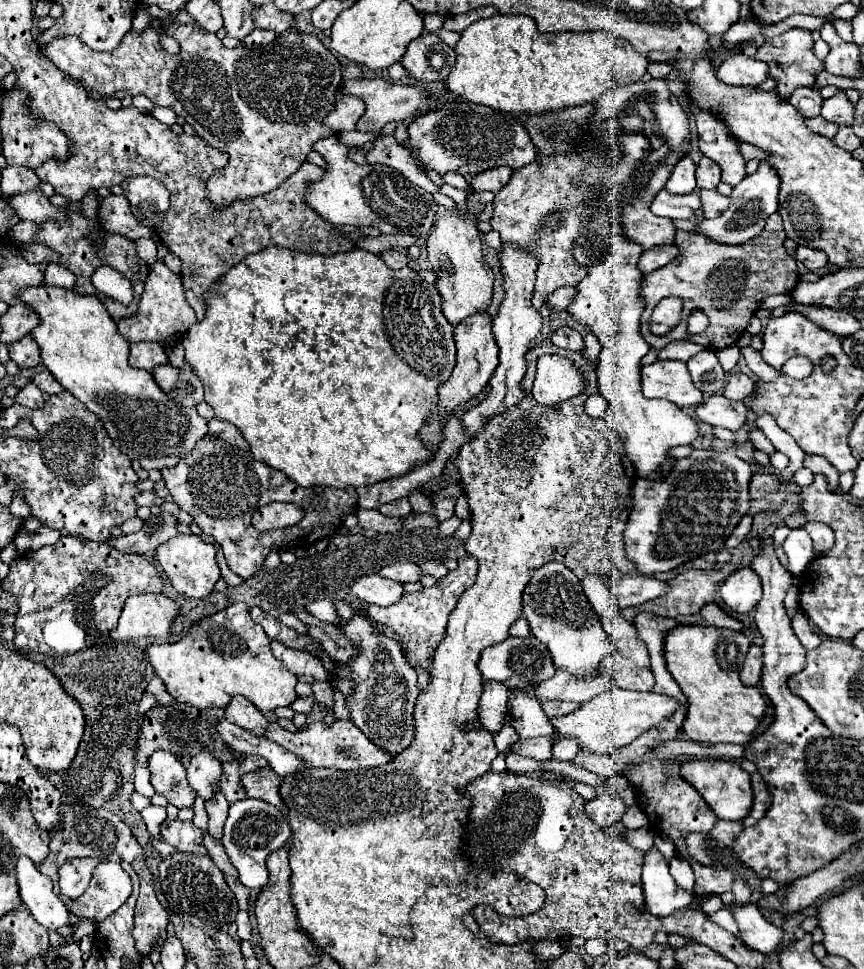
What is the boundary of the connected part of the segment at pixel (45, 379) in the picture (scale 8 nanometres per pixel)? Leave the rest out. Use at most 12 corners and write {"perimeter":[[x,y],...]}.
{"perimeter":[[50,371],[38,373],[32,381],[46,395],[64,391]]}

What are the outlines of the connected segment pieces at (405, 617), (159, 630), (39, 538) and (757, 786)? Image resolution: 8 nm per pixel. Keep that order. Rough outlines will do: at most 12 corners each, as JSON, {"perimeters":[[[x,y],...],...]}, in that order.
{"perimeters":[[[458,559],[434,587],[404,593],[368,616],[404,641],[410,665],[428,669],[450,611],[474,585],[478,563]],[[164,593],[126,599],[110,639],[170,637],[180,605]],[[44,526],[32,537],[30,551],[54,545],[61,534]],[[752,775],[754,805],[744,825],[754,825],[772,803],[768,785]]]}

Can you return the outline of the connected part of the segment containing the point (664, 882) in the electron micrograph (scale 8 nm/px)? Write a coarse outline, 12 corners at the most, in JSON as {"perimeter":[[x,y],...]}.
{"perimeter":[[654,847],[642,867],[644,905],[670,917],[690,905]]}

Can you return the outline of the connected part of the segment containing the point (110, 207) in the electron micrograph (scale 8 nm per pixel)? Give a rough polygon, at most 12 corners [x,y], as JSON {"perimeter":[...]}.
{"perimeter":[[124,195],[100,201],[108,233],[132,241],[152,235],[140,227]]}

